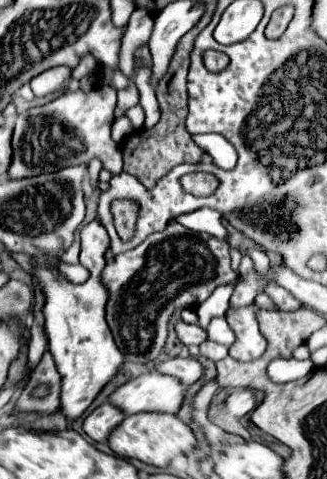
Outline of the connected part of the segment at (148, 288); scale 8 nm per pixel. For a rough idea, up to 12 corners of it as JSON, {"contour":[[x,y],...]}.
{"contour":[[176,222],[106,264],[106,320],[154,362],[172,314],[234,284],[230,244]]}

